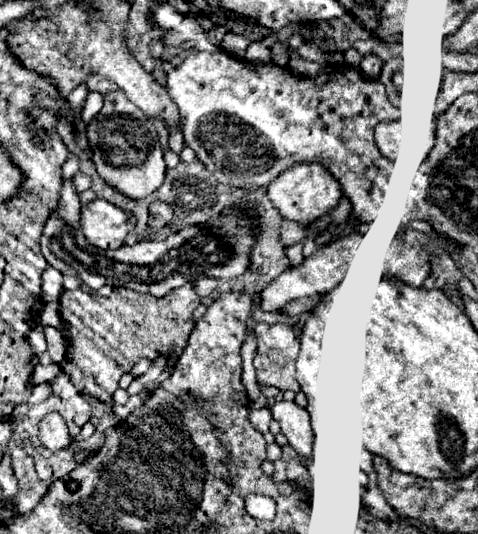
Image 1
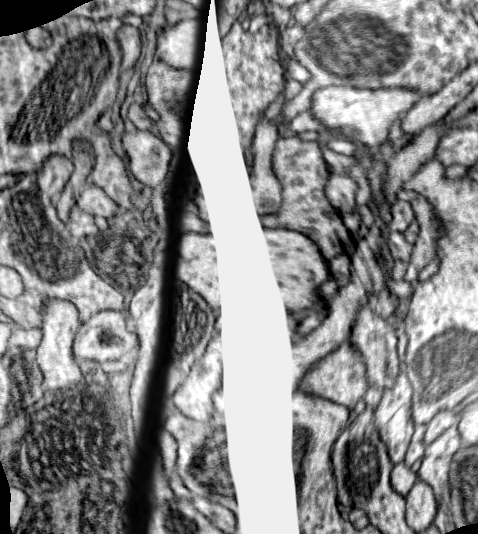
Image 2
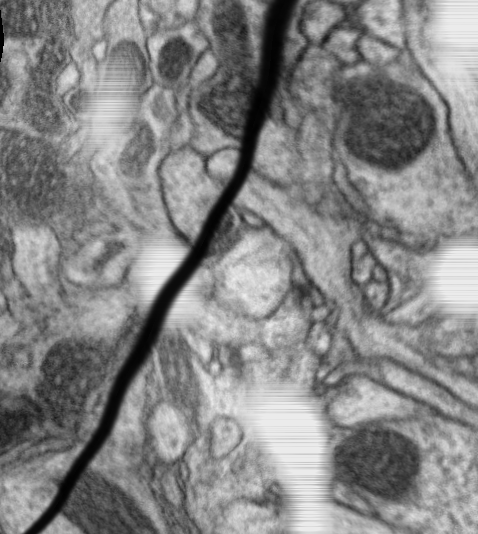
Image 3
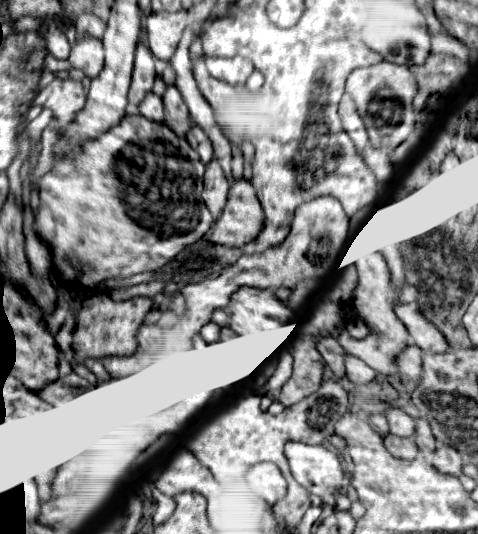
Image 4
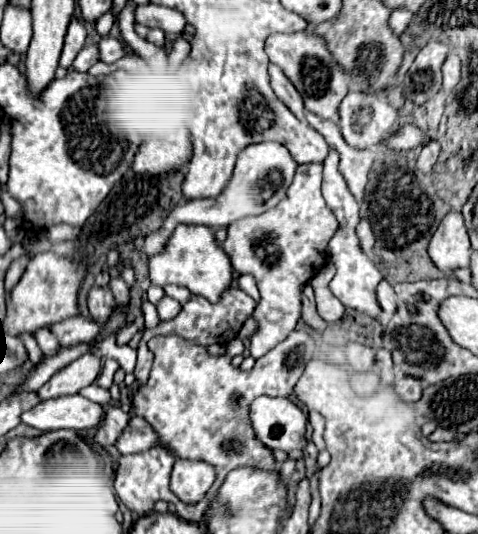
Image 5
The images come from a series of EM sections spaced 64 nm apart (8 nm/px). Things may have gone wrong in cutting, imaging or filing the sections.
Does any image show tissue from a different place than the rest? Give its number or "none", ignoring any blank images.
1

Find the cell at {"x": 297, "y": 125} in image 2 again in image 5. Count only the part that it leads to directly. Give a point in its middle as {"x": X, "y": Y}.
{"x": 93, "y": 394}

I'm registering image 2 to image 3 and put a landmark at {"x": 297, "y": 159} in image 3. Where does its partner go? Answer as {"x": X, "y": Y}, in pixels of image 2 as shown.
{"x": 369, "y": 363}

